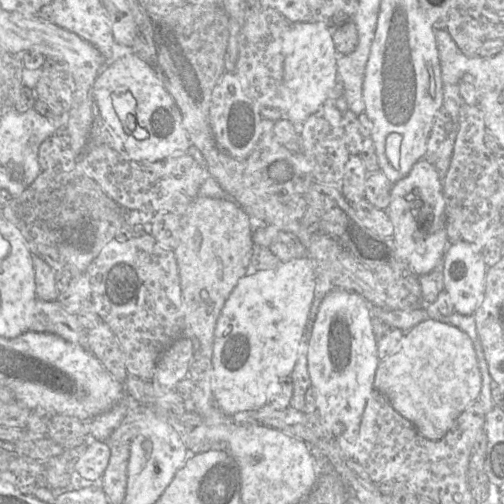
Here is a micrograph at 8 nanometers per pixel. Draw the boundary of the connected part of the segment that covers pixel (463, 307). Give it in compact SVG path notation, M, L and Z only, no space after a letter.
M463 241L449 243L443 257L443 282L455 312L475 313L485 291L487 269L482 251Z

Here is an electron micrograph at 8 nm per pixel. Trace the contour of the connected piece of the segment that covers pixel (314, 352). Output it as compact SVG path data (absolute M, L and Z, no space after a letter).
M329 291L322 299L314 320L307 359L311 387L316 397L316 412L342 451L356 460L360 423L374 389L375 374L380 363L370 304L352 291Z

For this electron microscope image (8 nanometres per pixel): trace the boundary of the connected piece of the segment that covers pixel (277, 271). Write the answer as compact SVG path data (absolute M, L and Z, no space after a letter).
M308 256L239 279L224 303L214 331L214 393L225 414L233 416L264 406L272 386L291 375L306 331L315 285L316 264Z

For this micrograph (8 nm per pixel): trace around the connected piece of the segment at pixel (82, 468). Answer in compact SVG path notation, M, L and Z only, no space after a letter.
M90 439L87 450L74 462L76 473L91 482L100 482L111 455L108 441Z

